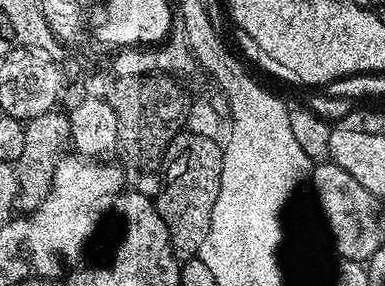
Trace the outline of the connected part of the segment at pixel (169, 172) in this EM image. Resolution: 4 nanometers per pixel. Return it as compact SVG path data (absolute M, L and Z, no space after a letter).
M167 147L162 163L163 184L154 201L166 224L170 236L171 250L177 261L185 262L199 255L200 248L209 232L210 220L218 192L223 184L221 180L222 160L224 158L176 158L176 150Z

